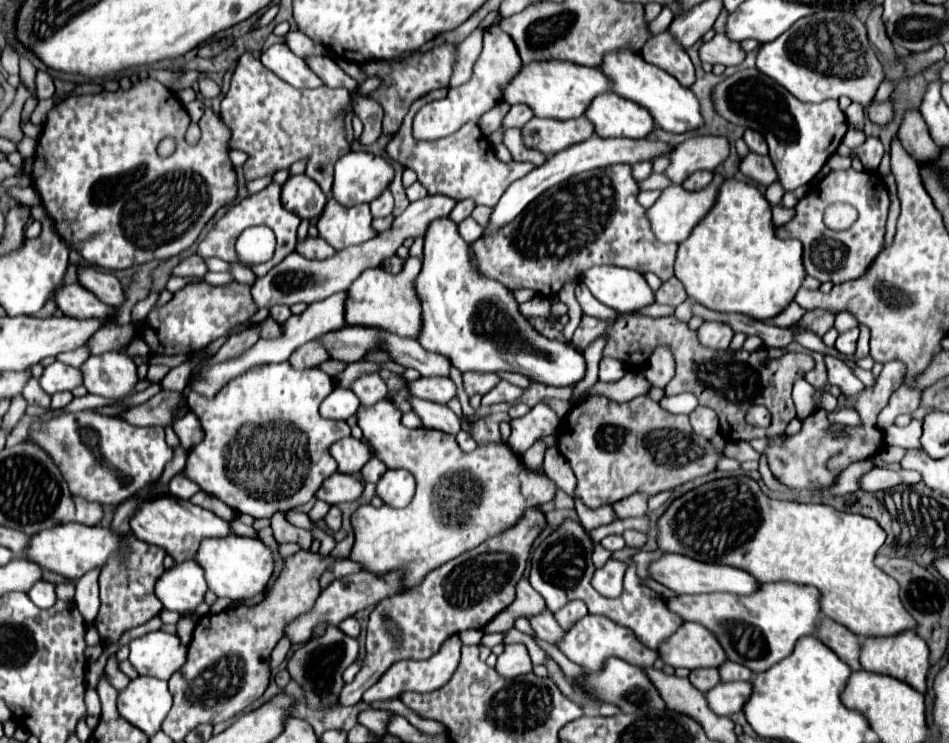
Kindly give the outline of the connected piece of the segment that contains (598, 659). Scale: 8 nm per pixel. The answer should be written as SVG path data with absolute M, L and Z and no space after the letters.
M587 614L565 632L557 648L583 670L595 670L607 656L621 658L621 626L607 616Z

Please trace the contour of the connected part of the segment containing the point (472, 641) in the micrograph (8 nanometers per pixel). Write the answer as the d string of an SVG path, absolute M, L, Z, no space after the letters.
M469 629L460 633L460 639L464 645L478 645L483 637L482 629Z

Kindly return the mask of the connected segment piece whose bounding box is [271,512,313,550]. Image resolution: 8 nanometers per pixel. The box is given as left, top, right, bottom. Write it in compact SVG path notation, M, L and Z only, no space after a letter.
M277 512L271 518L271 528L273 528L273 534L275 534L279 544L283 544L283 542L297 542L297 544L301 544L303 550L309 550L311 540L313 540L311 534L307 530L303 530L303 528L293 526L287 520L287 512Z

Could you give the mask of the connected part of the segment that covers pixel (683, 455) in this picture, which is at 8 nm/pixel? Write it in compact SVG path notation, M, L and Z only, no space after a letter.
M591 394L585 400L577 404L581 412L585 412L585 420L579 424L579 430L573 422L569 422L567 430L563 430L557 436L557 448L565 456L565 460L571 464L575 478L577 478L577 488L575 496L591 510L603 506L603 504L615 504L635 492L647 492L647 494L657 494L663 490L673 490L693 478L705 476L715 470L717 460L721 458L717 450L705 440L703 436L699 438L689 424L687 416L675 416L667 410L663 410L657 402L653 402L649 396L637 396L629 402L615 402L607 396Z

